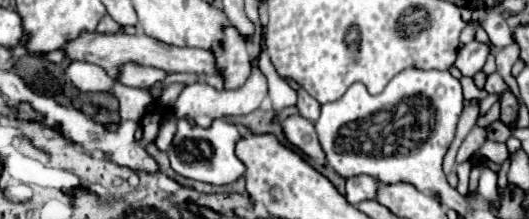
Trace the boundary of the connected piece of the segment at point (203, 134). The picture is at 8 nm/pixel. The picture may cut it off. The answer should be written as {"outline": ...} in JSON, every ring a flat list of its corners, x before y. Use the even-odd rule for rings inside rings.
{"outline":[[217,118,213,120,213,124,209,128,201,128,199,124,195,122,187,122,187,120,179,120,177,124,177,134,167,150,167,156,169,156,169,162,171,162,171,168,185,176,185,178,191,178,191,180,199,180,199,182,207,182,207,184,215,184,215,186,221,186,221,184,229,184,229,182,235,182,237,178,243,176,245,172,245,166,243,162,235,156,235,142,239,140,241,132,237,126,229,124,227,120,223,118],[201,142,207,142,211,146,211,156,207,158,201,150]]}

